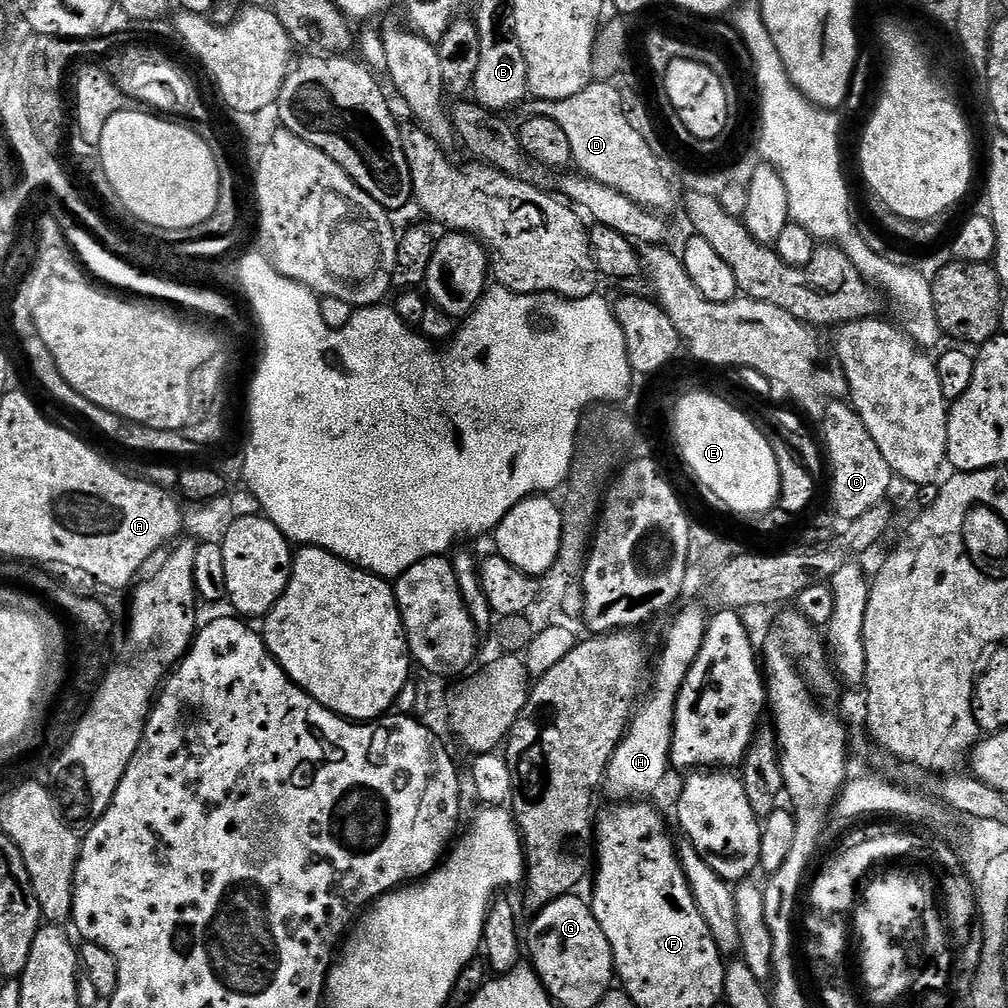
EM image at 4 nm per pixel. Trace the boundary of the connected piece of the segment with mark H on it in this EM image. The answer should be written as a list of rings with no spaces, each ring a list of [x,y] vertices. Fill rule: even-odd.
[[[692,604],[684,608],[676,616],[676,621],[668,628],[664,636],[664,649],[660,652],[660,661],[656,664],[656,681],[652,684],[652,693],[644,705],[639,705],[633,715],[627,732],[620,739],[614,750],[612,760],[608,763],[606,788],[621,801],[628,802],[633,798],[648,798],[651,792],[660,788],[660,783],[670,773],[672,758],[672,723],[676,709],[676,695],[686,682],[686,674],[690,674],[690,666],[698,658],[702,650],[704,635],[708,629],[709,613],[704,613],[698,605]]]

